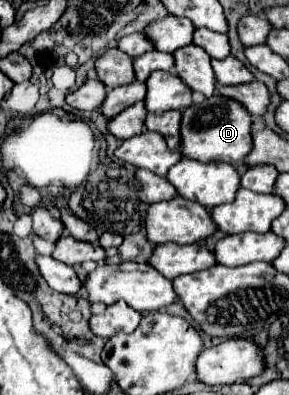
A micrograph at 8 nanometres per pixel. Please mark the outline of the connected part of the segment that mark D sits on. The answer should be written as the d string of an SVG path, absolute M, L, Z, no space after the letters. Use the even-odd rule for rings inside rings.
M213 94L203 104L189 106L181 118L181 154L199 162L237 164L251 152L251 116L235 100Z

